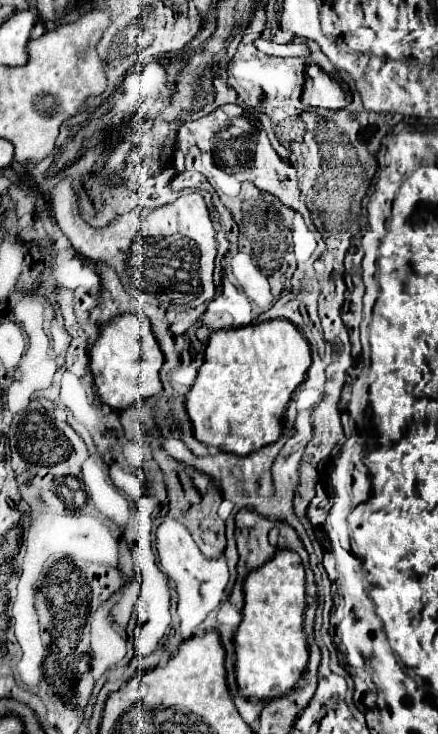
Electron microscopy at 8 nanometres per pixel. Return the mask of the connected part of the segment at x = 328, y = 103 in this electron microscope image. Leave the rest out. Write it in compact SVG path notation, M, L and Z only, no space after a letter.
M308 65L304 91L302 91L302 103L310 105L310 107L340 111L340 109L346 109L350 105L350 101L352 101L352 97L348 93L348 89L344 89L338 81L334 81L326 73L322 73L320 67Z

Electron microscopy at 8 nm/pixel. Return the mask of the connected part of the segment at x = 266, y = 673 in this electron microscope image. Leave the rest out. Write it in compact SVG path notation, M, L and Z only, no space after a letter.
M280 549L274 553L270 561L266 561L260 569L252 571L244 581L244 609L242 623L236 631L236 681L240 693L246 699L270 701L282 697L286 691L294 689L306 671L310 649L304 633L304 607L306 607L306 585L304 585L304 567L300 557L288 549Z

